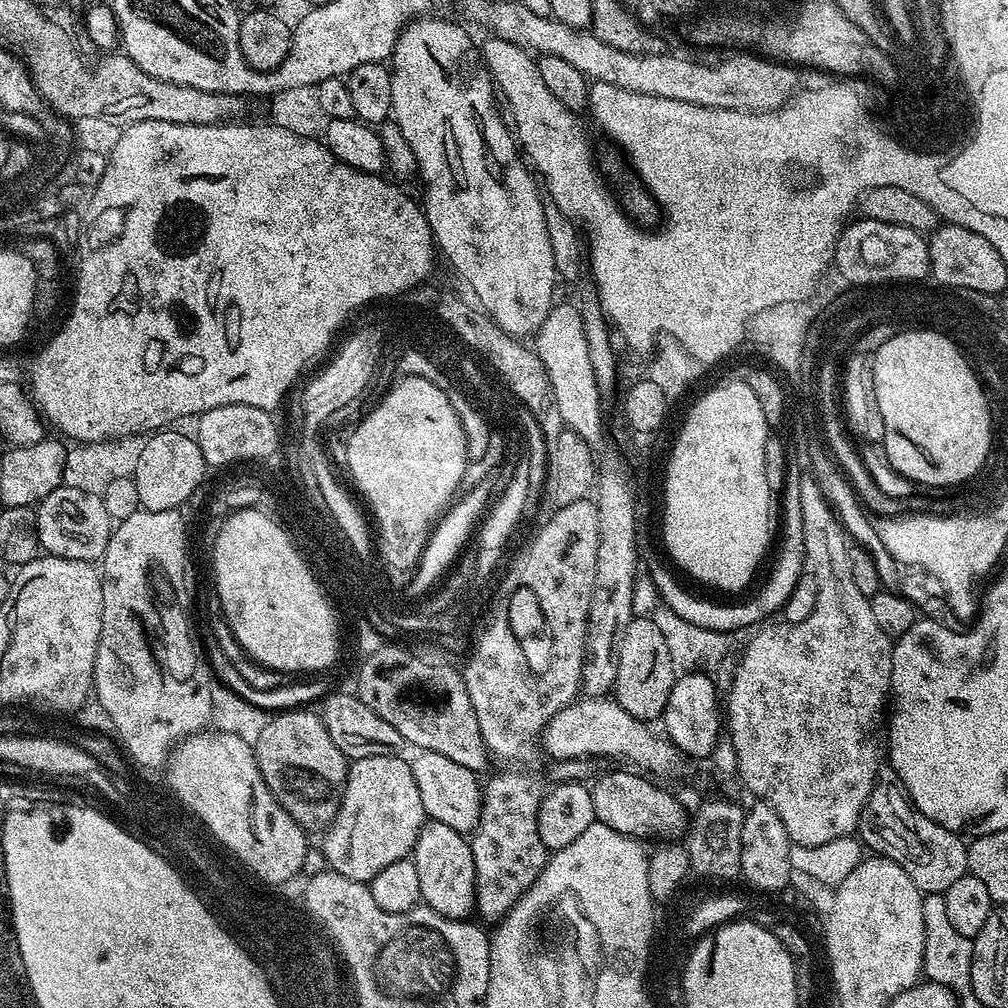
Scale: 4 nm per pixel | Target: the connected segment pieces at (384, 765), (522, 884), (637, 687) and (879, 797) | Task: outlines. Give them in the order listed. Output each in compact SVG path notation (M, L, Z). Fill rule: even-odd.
M403 755L380 756L353 760L348 766L348 780L344 783L338 800L336 816L323 833L322 851L327 867L346 878L369 881L378 870L390 866L390 862L405 859L416 846L420 827L426 822L422 798L414 782L412 765Z
M508 768L505 772L490 777L489 780L485 779L482 791L484 801L480 811L480 822L470 836L474 854L474 870L476 871L475 911L478 916L480 912L481 921L492 919L495 921L513 901L528 891L529 884L536 881L540 876L540 871L548 864L550 849L544 845L542 838L538 838L538 810L544 800L546 780L544 776L543 778L535 776L534 773L523 772L520 768Z
M636 616L620 635L620 647L616 650L616 683L614 698L634 718L645 722L659 721L666 710L670 690L678 675L671 662L669 647L652 618Z
M891 766L881 767L876 784L860 815L858 839L869 853L892 859L924 894L943 894L958 878L969 875L968 847L965 837L926 818L908 799L898 774Z

